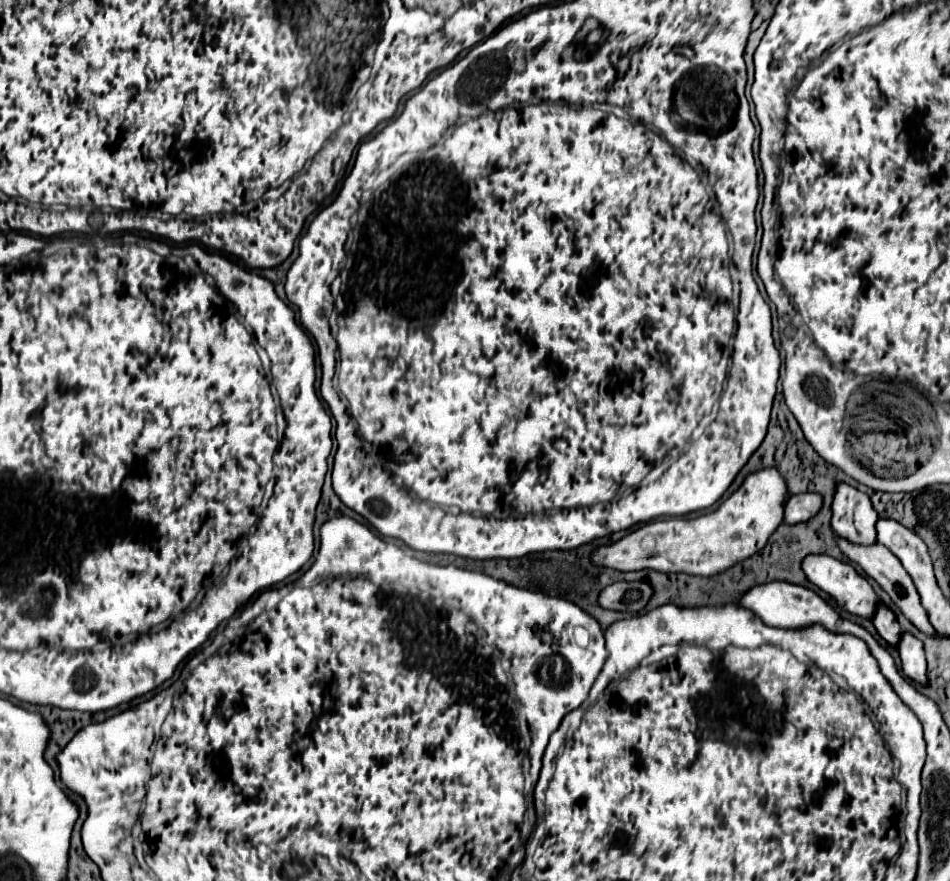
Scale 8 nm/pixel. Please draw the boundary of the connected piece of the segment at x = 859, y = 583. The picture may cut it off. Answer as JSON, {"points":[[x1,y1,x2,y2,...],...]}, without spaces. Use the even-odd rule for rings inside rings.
{"points":[[815,555,815,557,807,557,807,561,803,561,803,571,805,571,807,579,813,585,817,585,819,589,823,589,825,593,829,593,841,609,845,609,847,613,865,617,865,619,873,619,877,605,879,605,879,597,873,591,873,587,869,585,869,581,865,577,861,577,849,563,837,561,827,555]]}

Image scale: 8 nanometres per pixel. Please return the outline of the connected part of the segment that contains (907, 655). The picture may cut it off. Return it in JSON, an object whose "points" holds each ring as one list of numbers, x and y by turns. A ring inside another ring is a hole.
{"points":[[909,633,901,635,899,655,903,661,903,673,919,685,927,685,927,661,923,653,923,643]]}

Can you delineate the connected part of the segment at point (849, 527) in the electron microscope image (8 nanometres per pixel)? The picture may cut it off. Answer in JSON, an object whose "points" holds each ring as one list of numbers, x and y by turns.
{"points":[[841,483,835,489,833,501,833,531,855,545,875,545,877,543,877,511,865,493]]}

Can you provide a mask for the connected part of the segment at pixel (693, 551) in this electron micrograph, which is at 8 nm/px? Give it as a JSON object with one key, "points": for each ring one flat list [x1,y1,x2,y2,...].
{"points":[[777,467,749,473,741,487,725,499,717,511,695,519,663,519,653,521,629,533,621,541,599,547,595,561,619,571,653,569,661,573,687,573,699,577,713,577,743,559,759,553,769,537,777,531,785,517,785,503,789,499,787,483]]}

